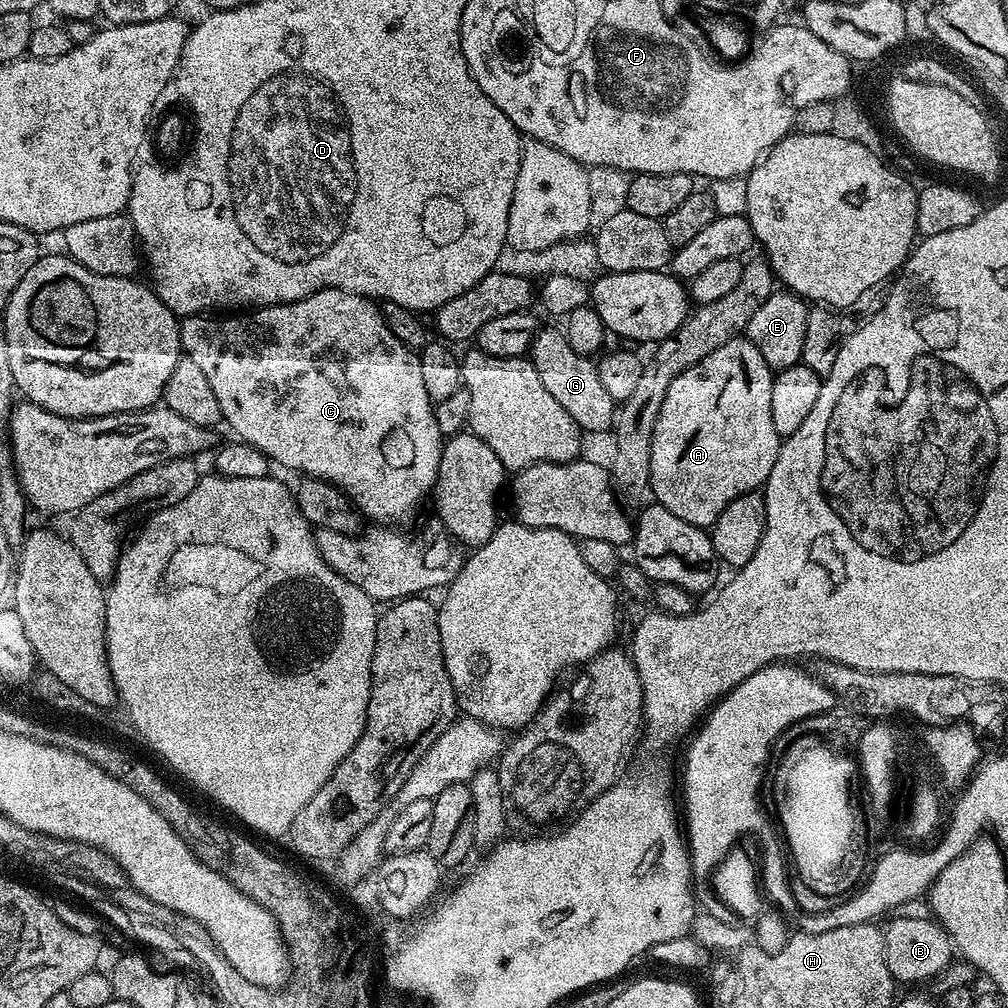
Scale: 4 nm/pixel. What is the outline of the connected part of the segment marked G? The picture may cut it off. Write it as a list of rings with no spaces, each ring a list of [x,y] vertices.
[[[541,327],[536,333],[530,349],[530,359],[534,370],[538,370],[538,378],[542,378],[542,386],[570,418],[585,433],[604,432],[613,427],[614,417],[618,411],[617,401],[606,394],[602,387],[602,378],[598,378],[598,364],[592,356],[584,356],[570,346],[567,335],[556,328]]]

